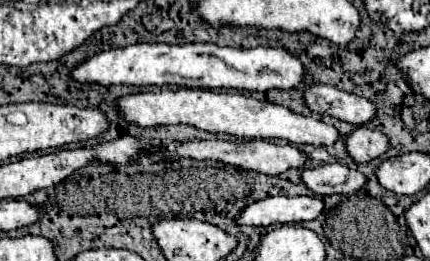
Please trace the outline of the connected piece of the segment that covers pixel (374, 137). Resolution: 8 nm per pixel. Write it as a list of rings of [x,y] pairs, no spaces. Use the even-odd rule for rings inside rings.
[[[354,128],[344,136],[344,146],[354,162],[370,162],[388,150],[388,138],[370,128]]]

